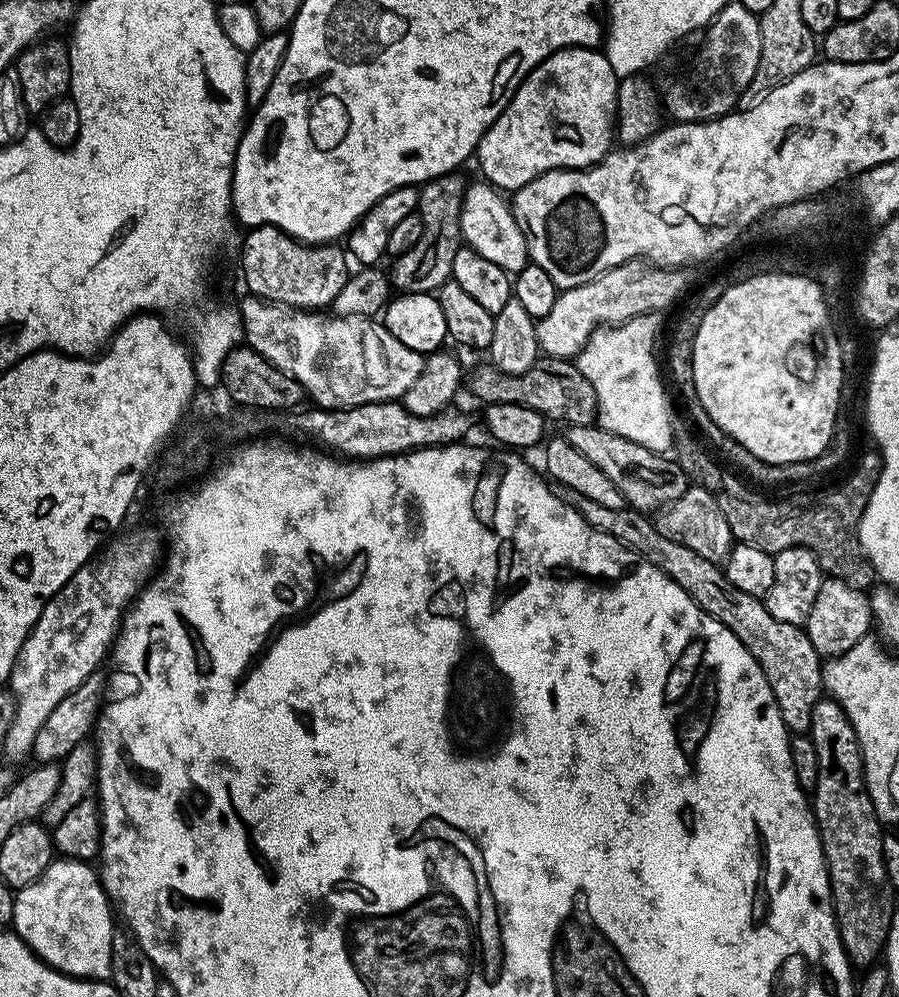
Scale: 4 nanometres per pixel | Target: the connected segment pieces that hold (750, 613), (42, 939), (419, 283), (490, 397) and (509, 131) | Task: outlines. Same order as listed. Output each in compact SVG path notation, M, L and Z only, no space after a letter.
M565 487L559 489L559 494L560 499L575 508L590 526L594 526L594 530L602 530L602 534L610 534L610 538L633 548L642 558L646 558L646 562L658 566L658 570L678 582L682 590L689 592L702 611L726 625L736 635L738 642L750 650L762 674L766 674L766 682L770 682L770 690L778 702L782 722L788 727L789 733L804 734L811 729L812 711L822 699L824 673L822 658L814 650L803 627L790 622L778 622L778 618L766 610L761 597L745 594L728 583L728 575L719 563L694 554L694 550L690 550L690 546L682 546L682 542L674 542L658 534L655 523L645 513L627 506L613 510L611 506L594 502L594 498L586 498L586 494L578 494L578 490Z
M56 858L40 875L40 879L16 892L11 927L39 960L43 960L56 971L65 972L66 975L77 978L107 981L112 974L110 970L110 950L114 935L112 912L114 916L113 905L109 901L103 884L100 883L97 869L91 863Z
M456 172L436 176L419 189L418 211L422 218L422 238L401 256L391 261L390 284L397 293L431 292L439 290L452 275L454 254L462 247L460 238L460 211L464 201L466 180Z
M540 358L530 370L517 376L506 374L491 362L480 364L472 373L467 373L466 388L469 388L485 405L498 402L514 402L538 410L549 421L565 420L565 425L591 425L596 419L596 395L594 386L576 369L568 358Z
M561 48L547 56L524 77L512 95L512 101L480 139L478 157L480 168L484 171L483 179L493 188L512 194L543 172L561 168L591 168L603 160L614 144L617 83L618 78L610 62L603 51L596 48Z

